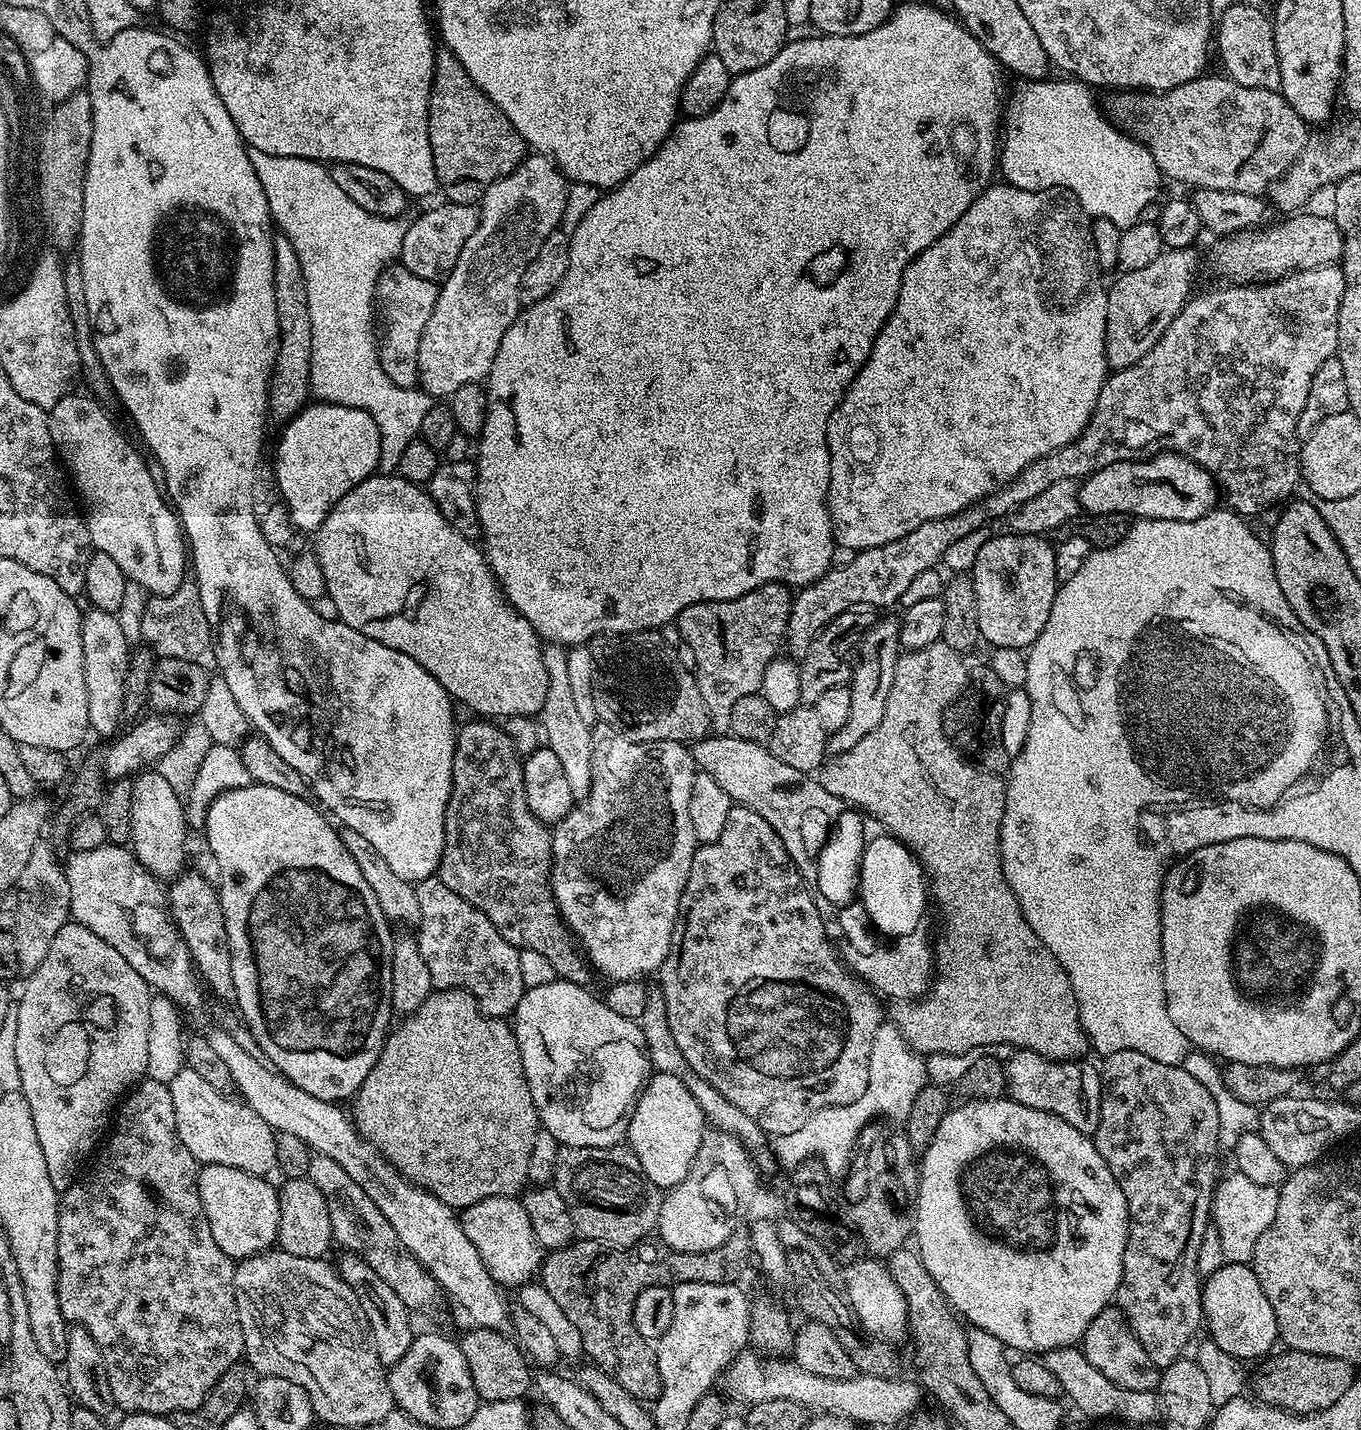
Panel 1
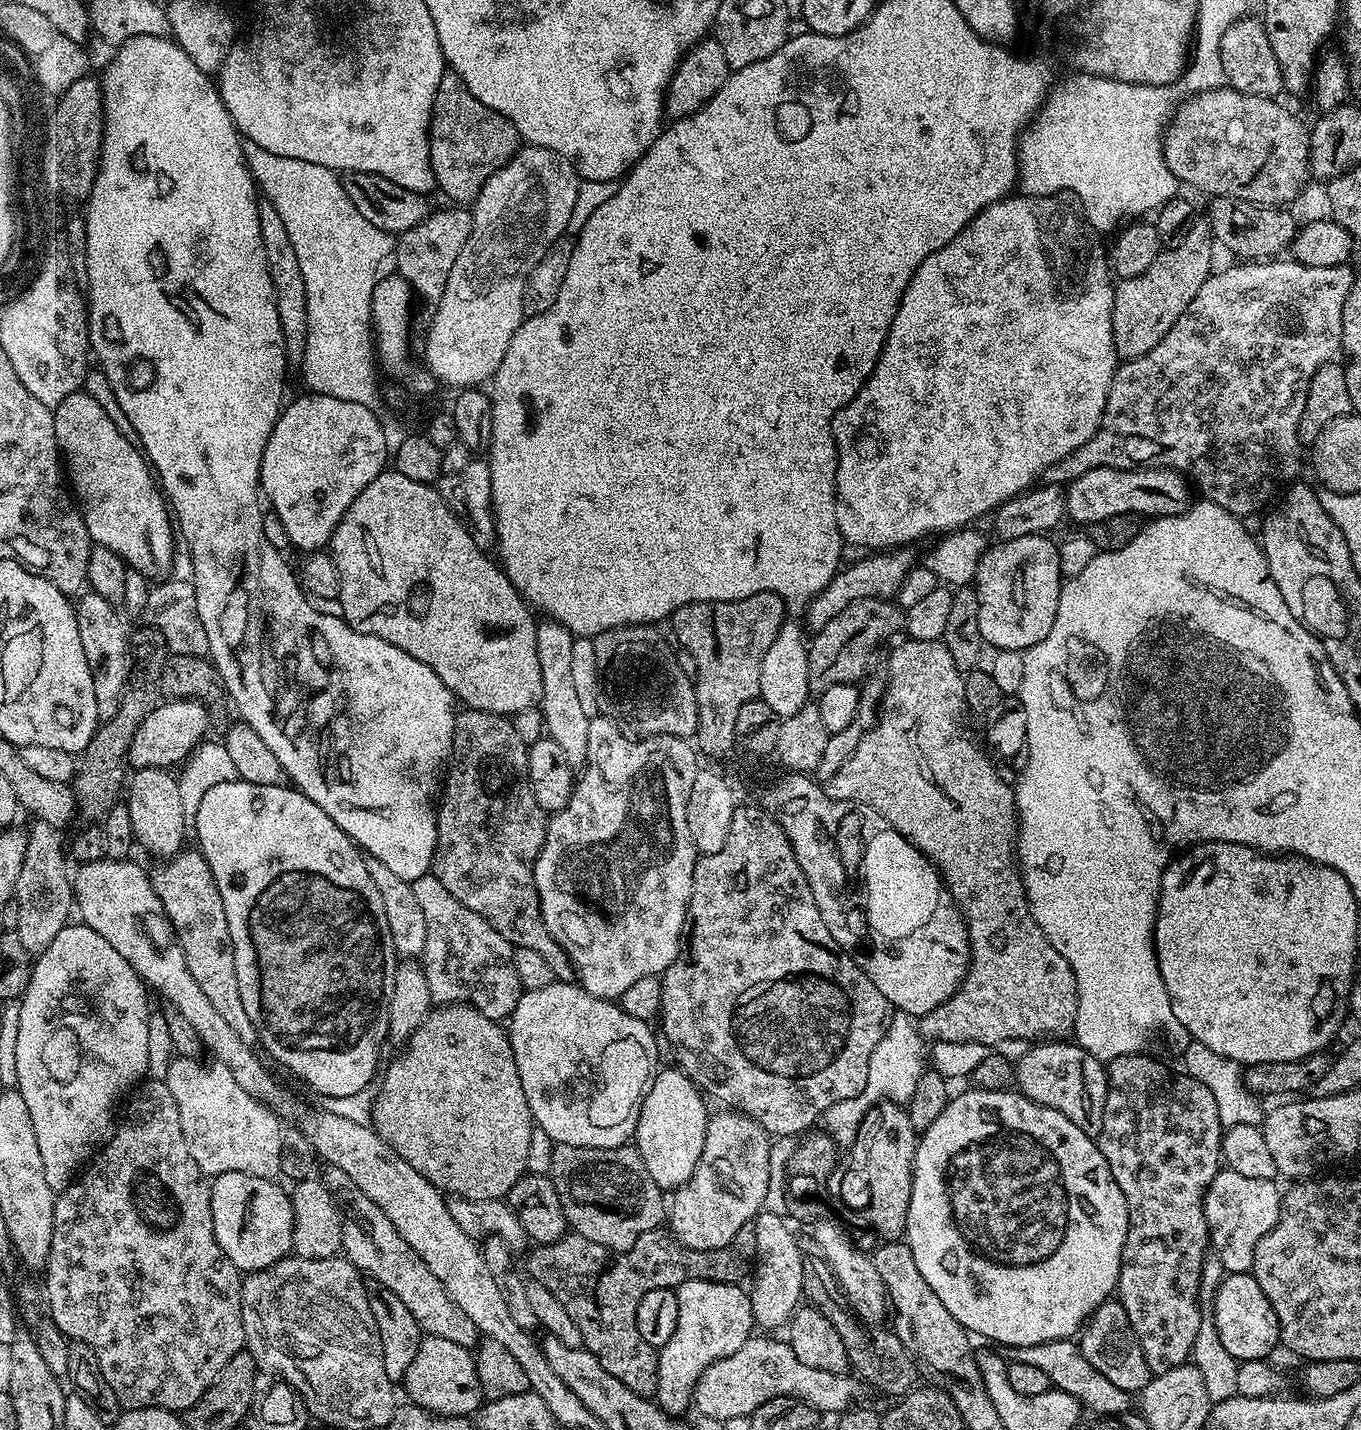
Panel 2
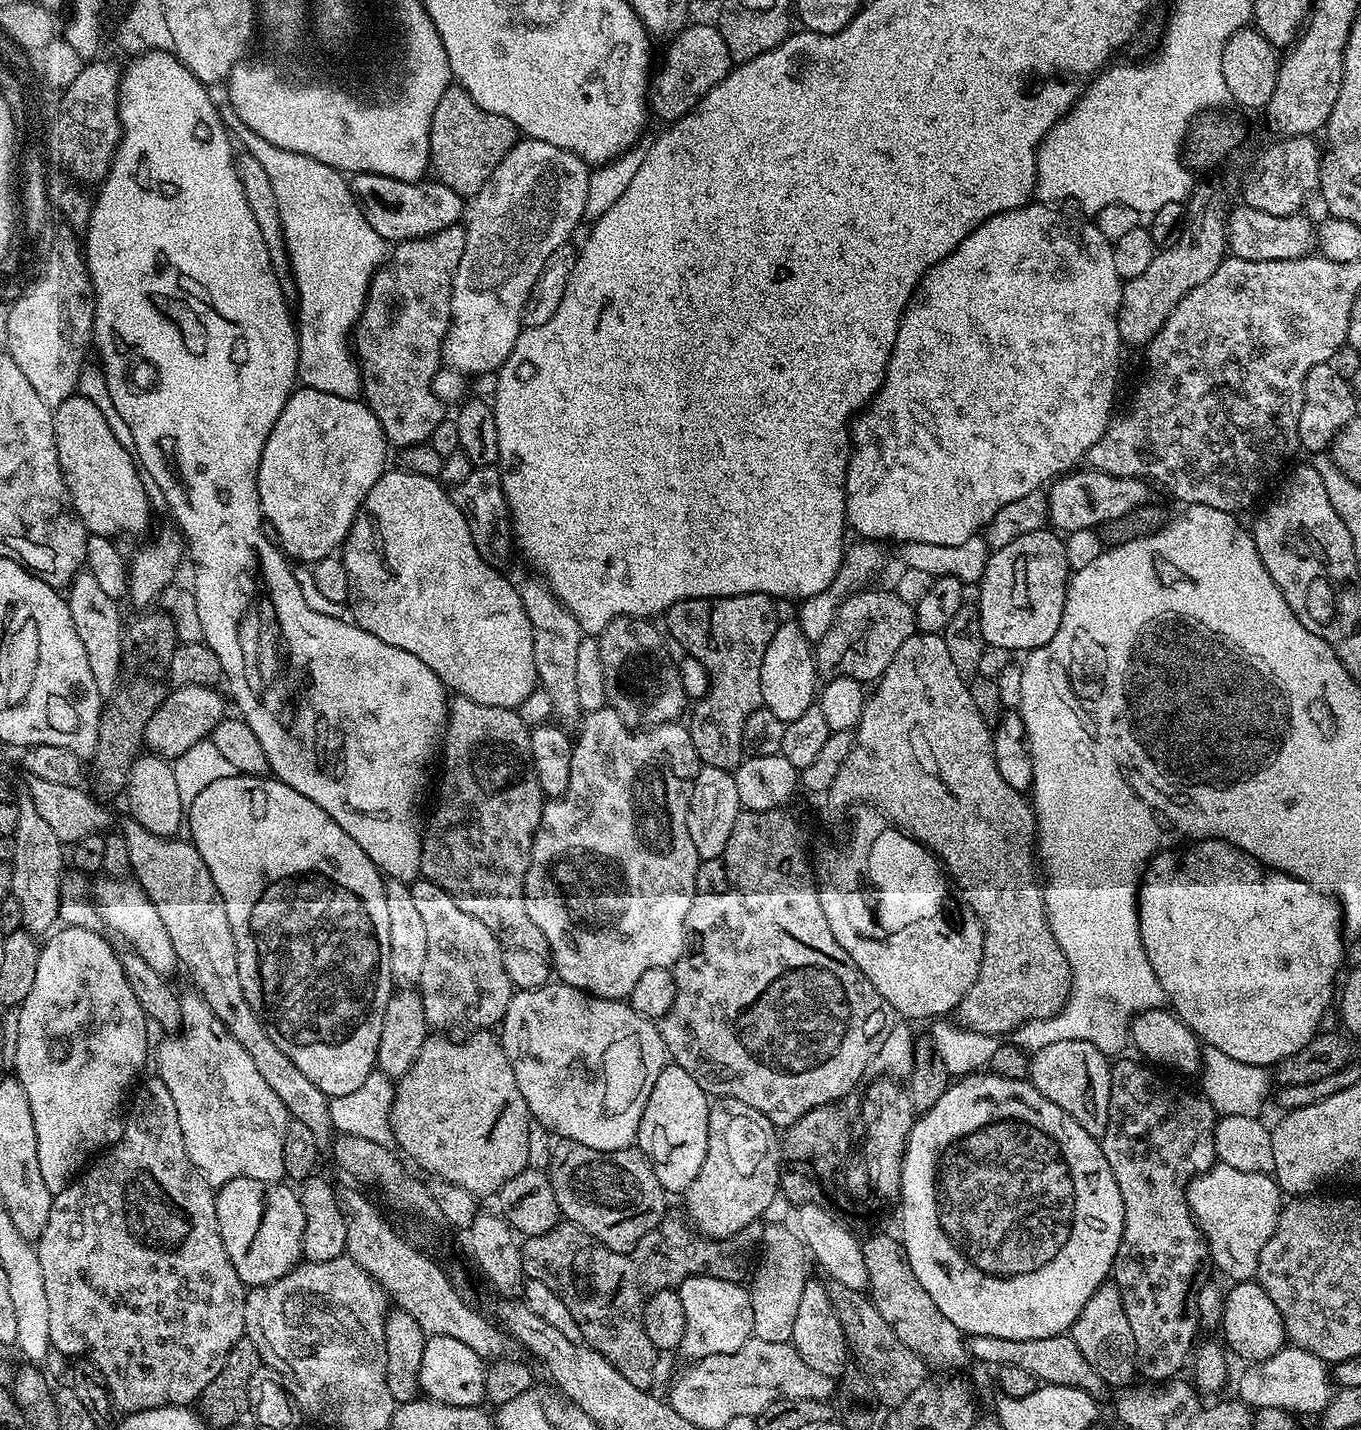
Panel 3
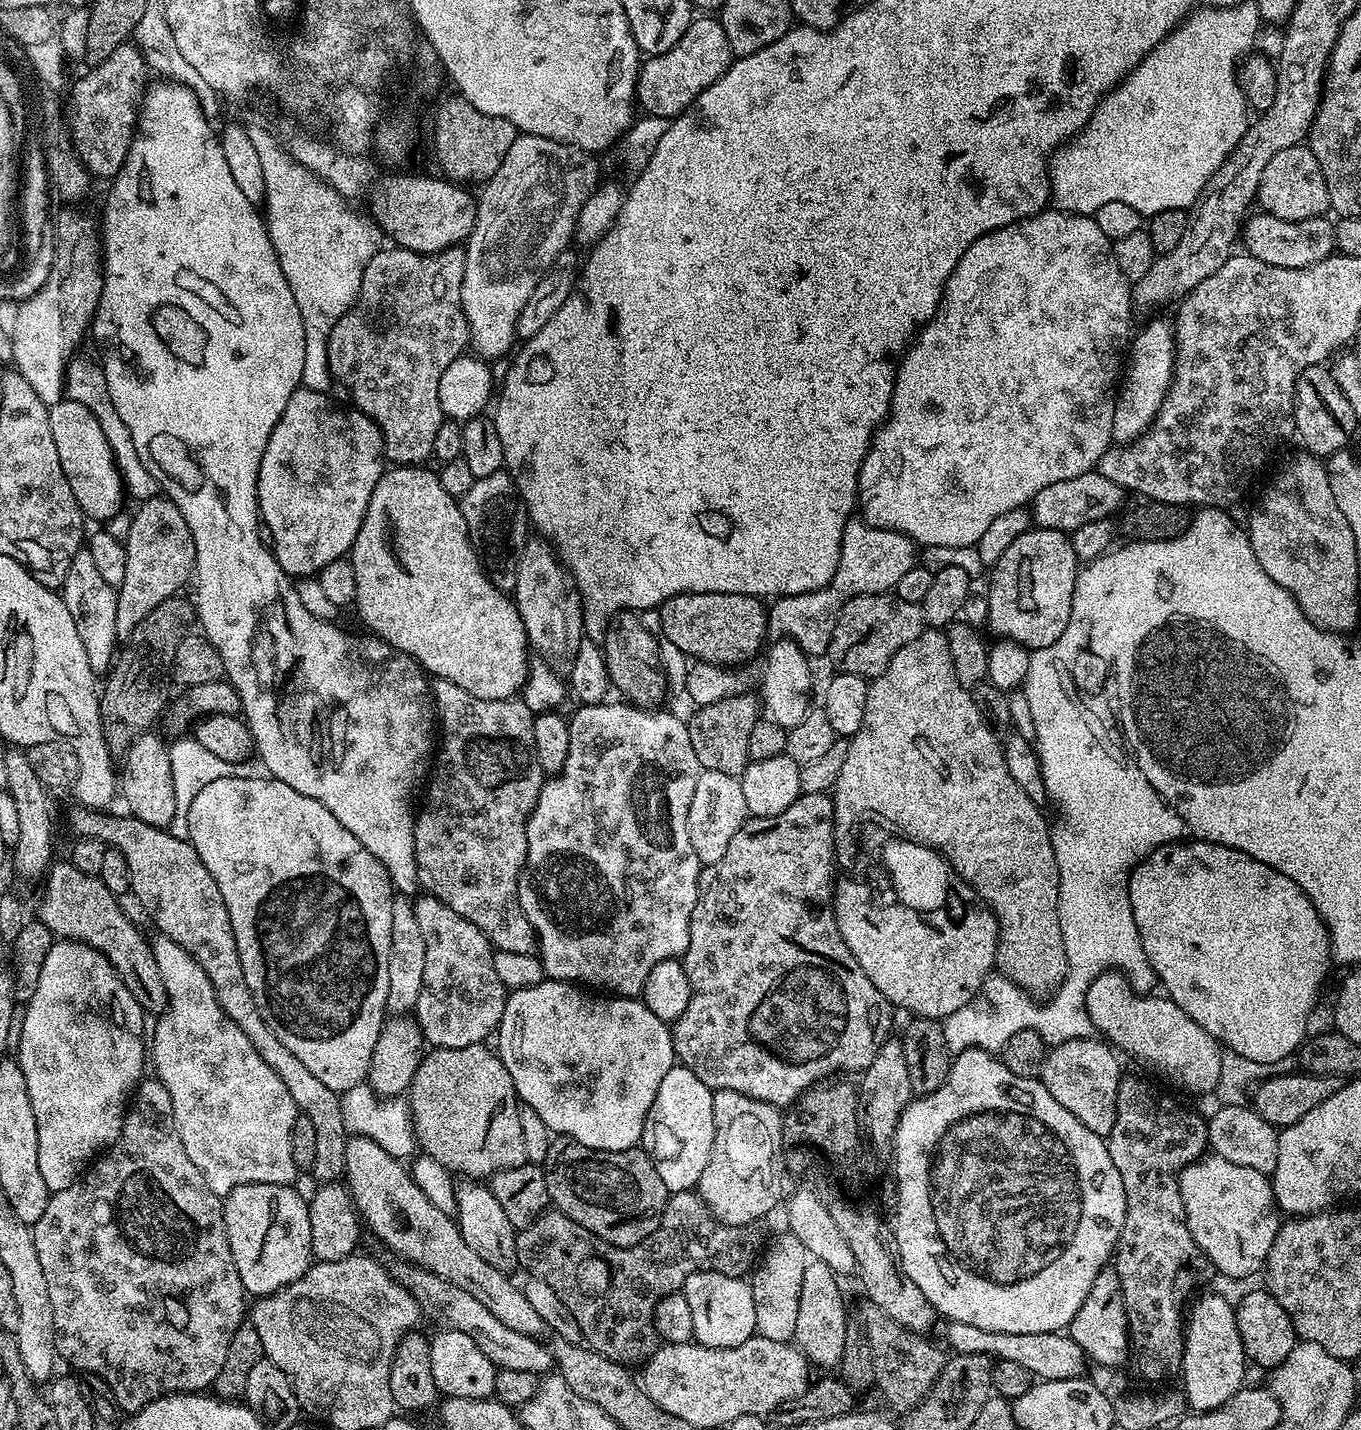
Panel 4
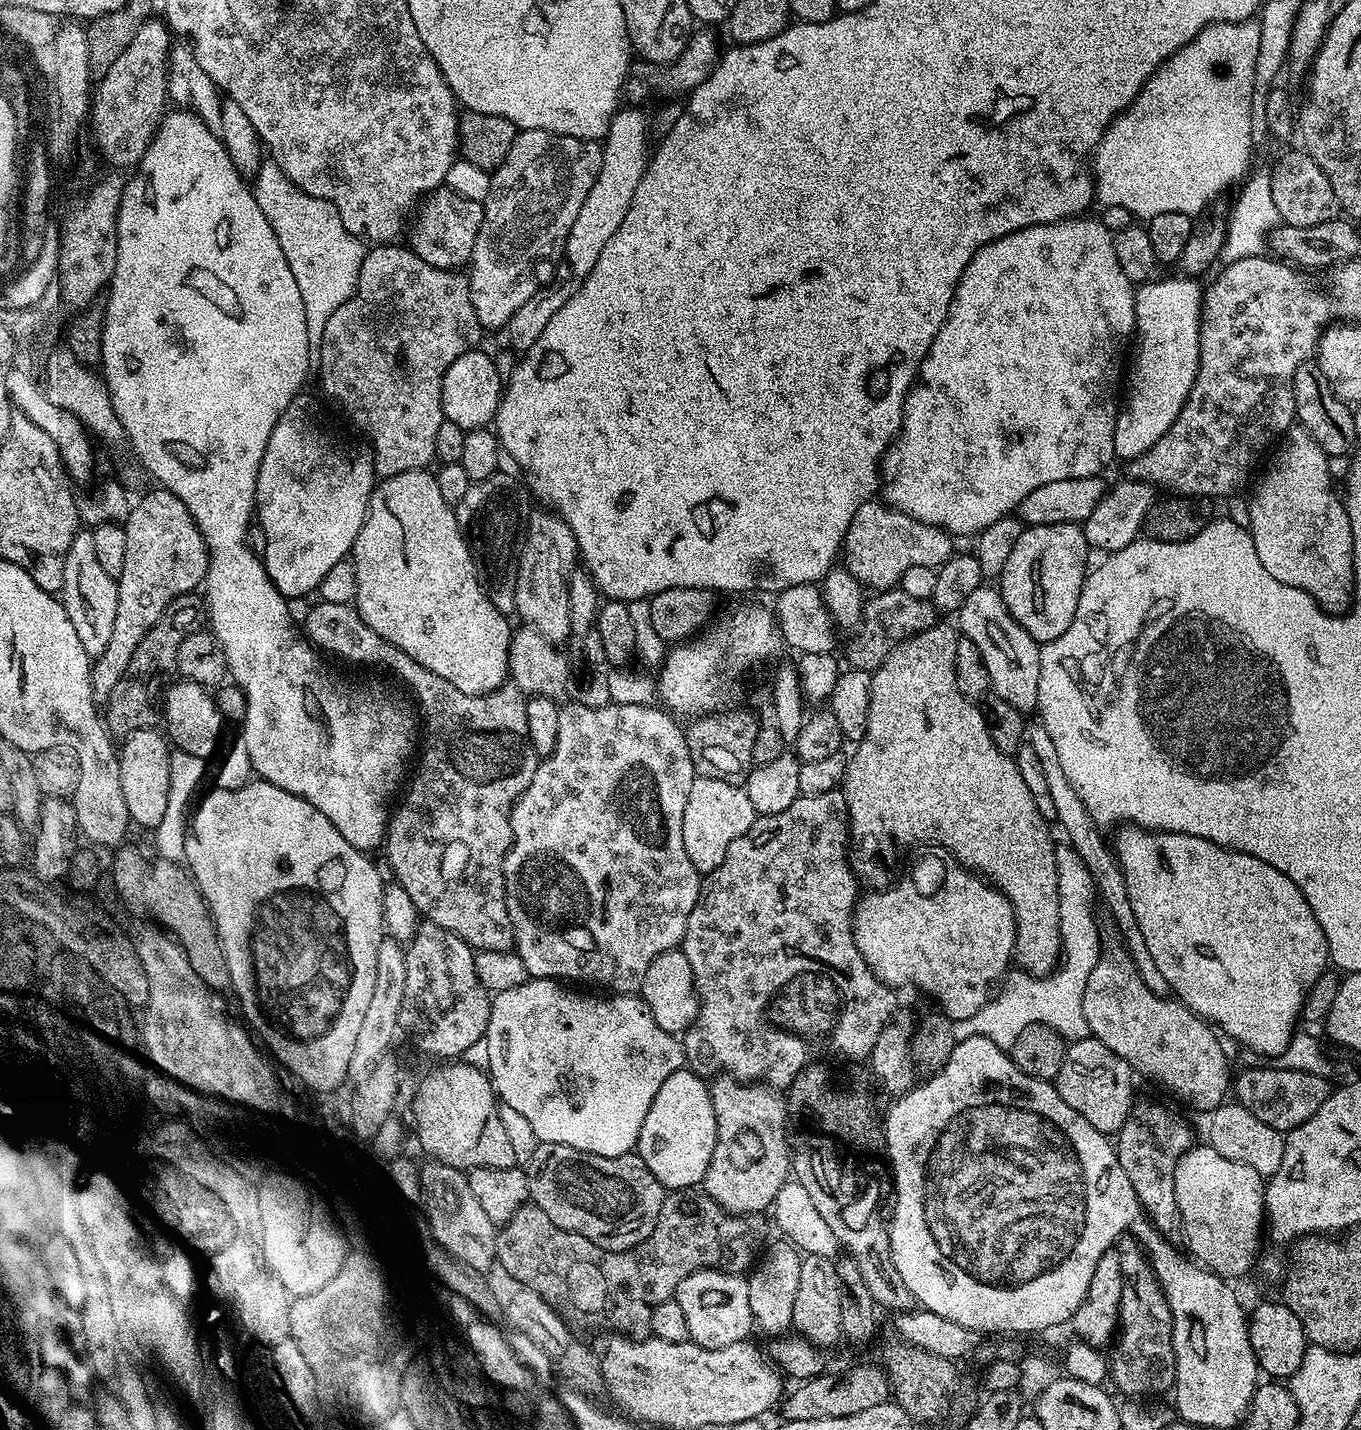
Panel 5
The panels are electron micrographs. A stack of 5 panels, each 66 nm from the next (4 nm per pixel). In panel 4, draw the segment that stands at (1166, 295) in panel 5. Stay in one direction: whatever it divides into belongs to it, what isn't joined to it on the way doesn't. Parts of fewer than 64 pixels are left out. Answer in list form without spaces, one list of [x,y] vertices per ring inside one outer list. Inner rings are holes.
[[[1152,320],[1138,332],[1131,337],[1130,351],[1126,356],[1126,371],[1116,397],[1112,439],[1117,445],[1131,444],[1147,432],[1170,390],[1172,373],[1176,370],[1173,325],[1169,321],[1167,324],[1164,320]]]

